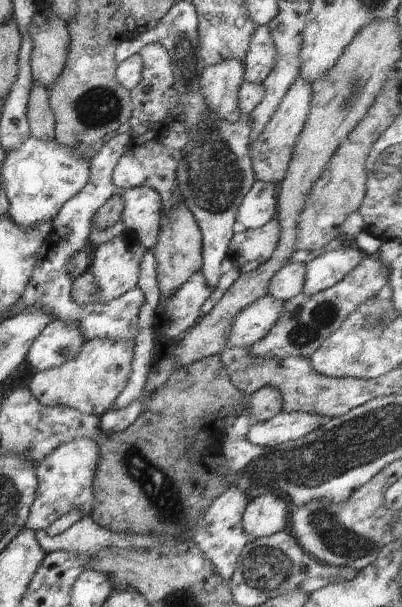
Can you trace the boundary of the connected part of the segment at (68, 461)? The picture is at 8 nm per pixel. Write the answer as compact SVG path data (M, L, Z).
M76 438L72 442L64 442L54 452L50 452L35 467L36 500L30 507L29 517L24 529L32 530L32 532L46 530L58 518L66 516L72 508L80 510L82 518L90 517L95 502L94 494L92 494L92 482L94 482L98 458L100 458L100 448L90 438Z

